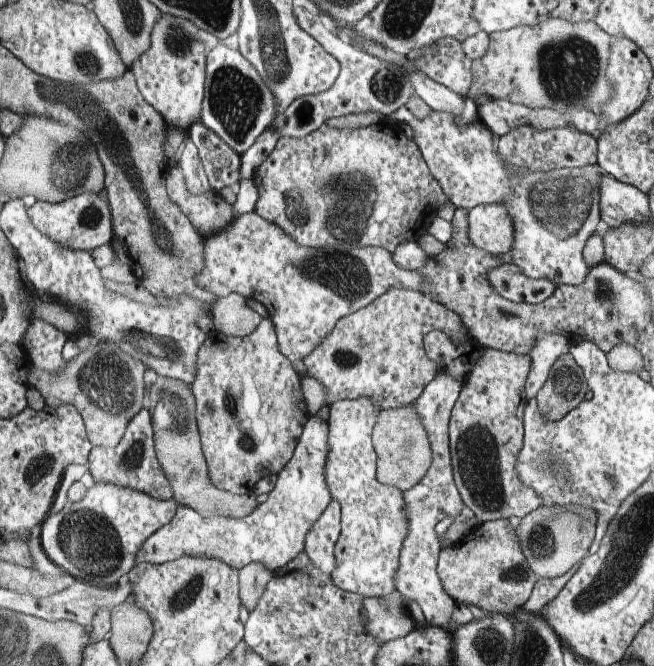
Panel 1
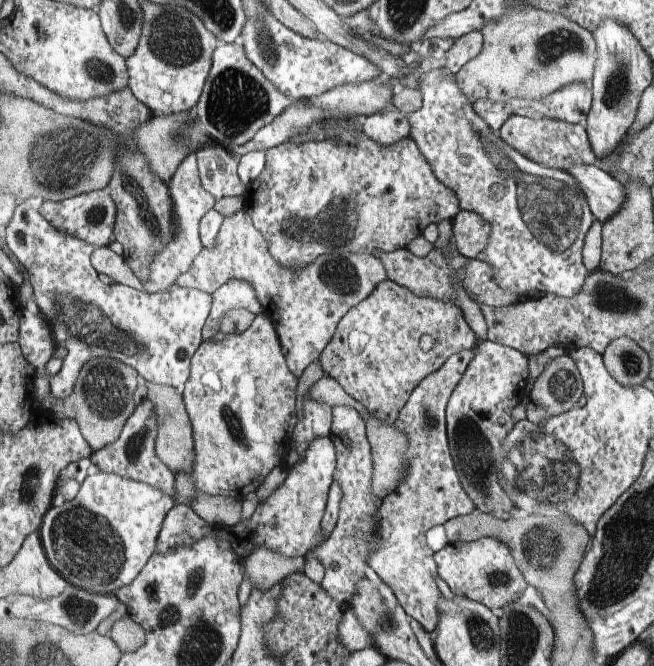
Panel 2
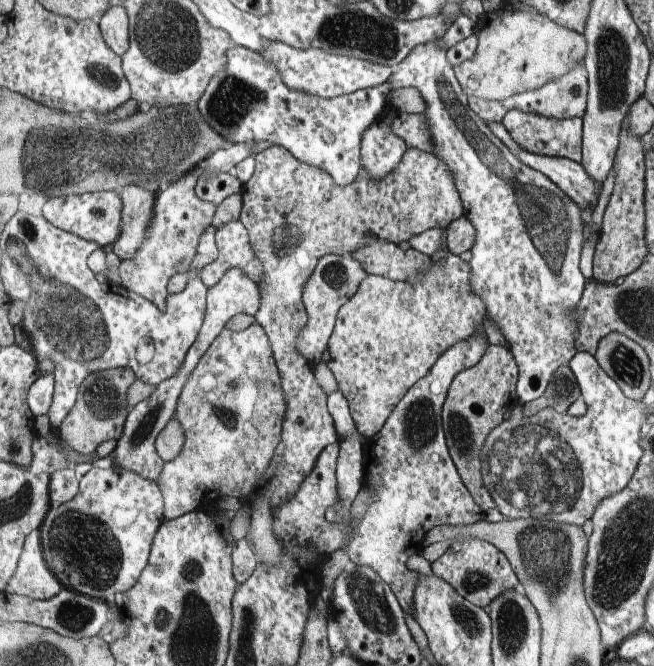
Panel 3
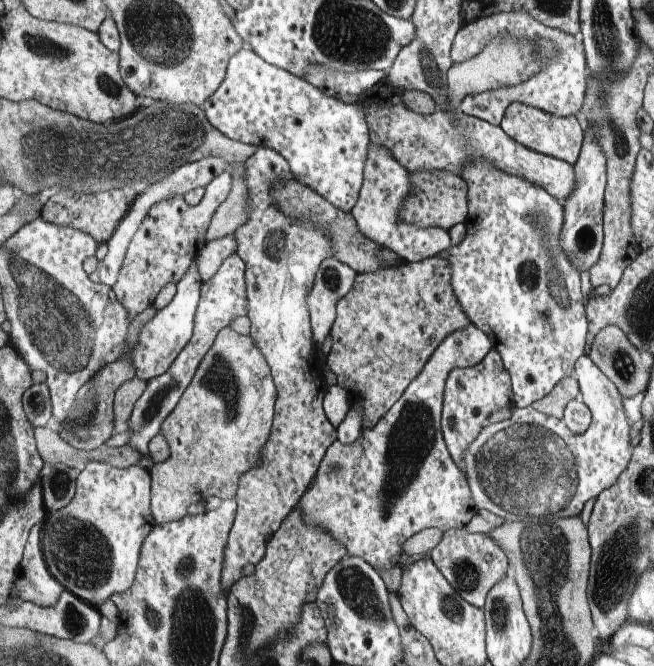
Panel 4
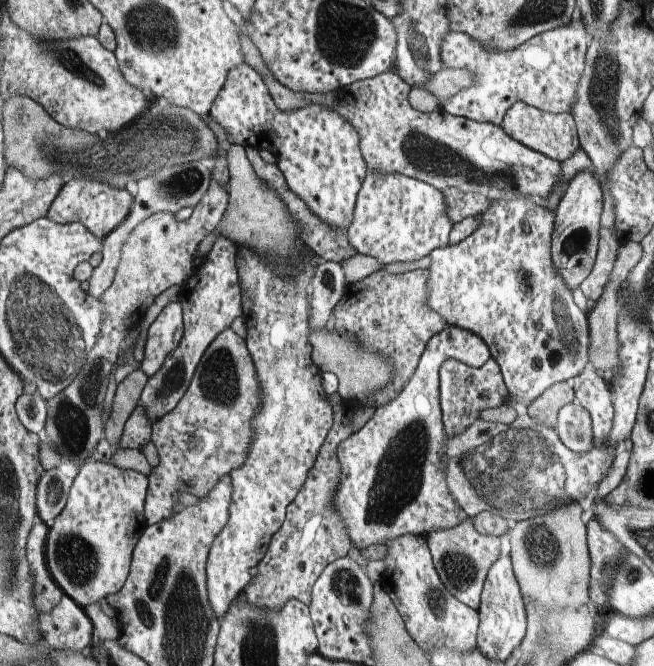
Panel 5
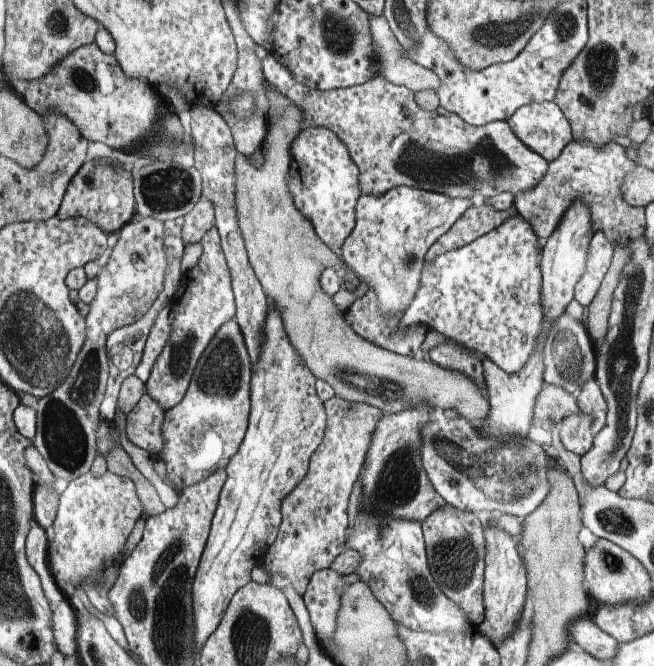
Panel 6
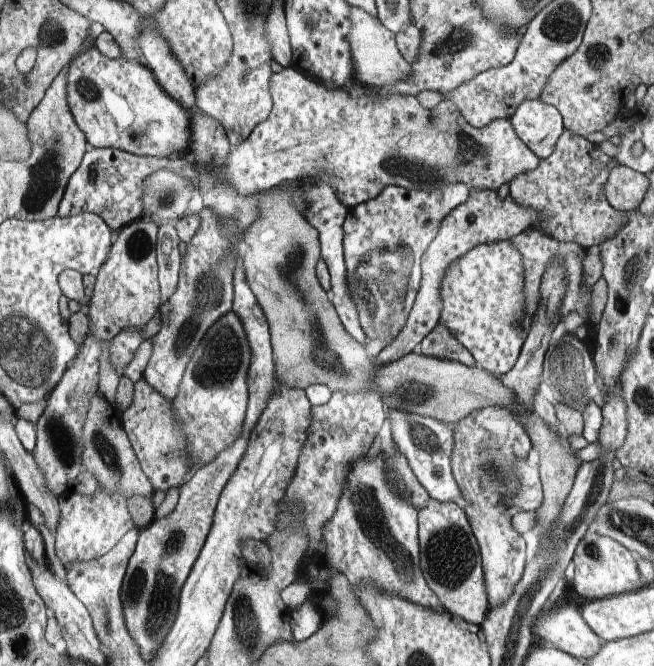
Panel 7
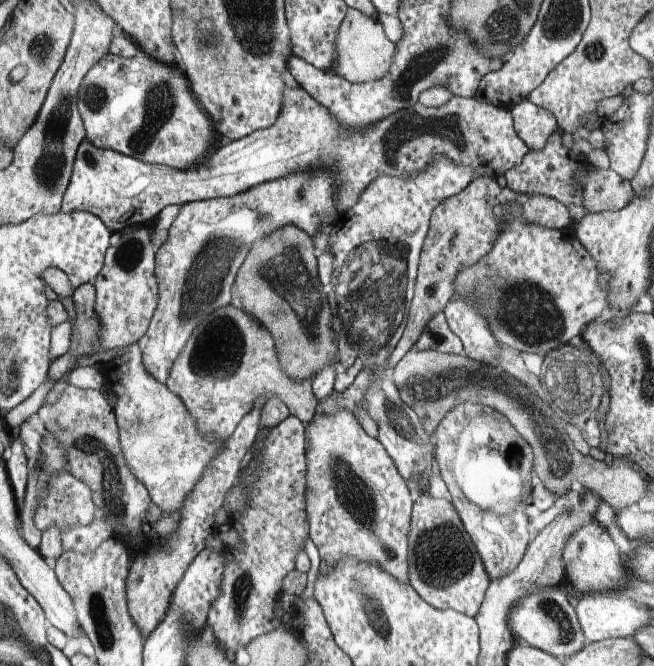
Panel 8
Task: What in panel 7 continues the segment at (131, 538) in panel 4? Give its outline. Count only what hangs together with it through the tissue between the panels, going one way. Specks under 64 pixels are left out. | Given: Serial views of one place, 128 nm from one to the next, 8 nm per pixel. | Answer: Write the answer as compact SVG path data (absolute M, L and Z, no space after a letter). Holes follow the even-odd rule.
M101 488L95 496L75 494L71 491L59 498L61 520L56 529L56 554L62 564L93 560L108 554L113 546L134 528L133 518L125 498L107 496Z

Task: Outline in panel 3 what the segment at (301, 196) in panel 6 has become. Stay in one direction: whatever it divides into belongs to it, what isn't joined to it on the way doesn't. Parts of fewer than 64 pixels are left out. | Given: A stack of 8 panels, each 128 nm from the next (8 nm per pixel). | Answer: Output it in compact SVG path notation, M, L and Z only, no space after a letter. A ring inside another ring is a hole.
M235 44L228 52L228 65L213 77L204 96L200 98L198 107L209 126L231 144L251 143L258 139L269 140L275 145L288 148L307 164L321 167L336 180L336 183L348 185L360 174L365 129L368 129L368 126L388 106L388 98L393 89L395 89L394 84L389 79L379 86L330 99L299 92L290 89L277 67L269 65L259 52Z

